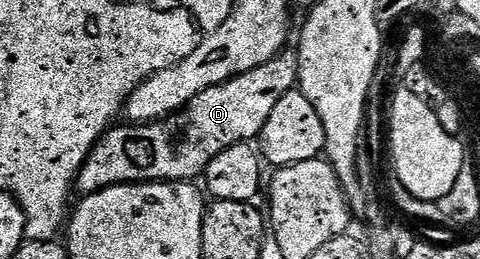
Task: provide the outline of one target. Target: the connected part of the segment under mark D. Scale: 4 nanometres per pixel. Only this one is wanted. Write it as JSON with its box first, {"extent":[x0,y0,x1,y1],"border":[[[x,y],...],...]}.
{"extent":[75,52,296,195],"border":[[[282,52],[277,57],[267,60],[267,64],[251,72],[243,72],[218,86],[209,85],[207,92],[199,92],[199,96],[192,98],[183,110],[185,127],[181,130],[183,136],[178,147],[177,134],[168,126],[170,124],[168,121],[114,125],[102,134],[93,151],[87,156],[87,160],[82,164],[75,179],[76,189],[78,191],[81,189],[80,193],[87,195],[99,192],[108,186],[118,186],[128,182],[187,182],[200,179],[205,169],[211,164],[211,160],[219,156],[219,152],[240,142],[252,143],[260,139],[261,130],[267,124],[267,116],[271,116],[275,104],[279,104],[279,100],[283,100],[283,96],[287,96],[287,92],[291,92],[296,86],[296,53]]]}

